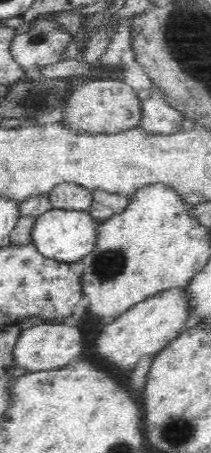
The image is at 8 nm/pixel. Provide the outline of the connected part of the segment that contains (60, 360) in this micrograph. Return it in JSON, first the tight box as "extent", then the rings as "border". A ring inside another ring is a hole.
{"extent":[16,324,88,372],"border":[[[40,324],[28,327],[22,331],[18,347],[16,347],[17,366],[32,372],[58,370],[72,364],[72,361],[82,357],[88,349],[84,331],[78,325]]]}

